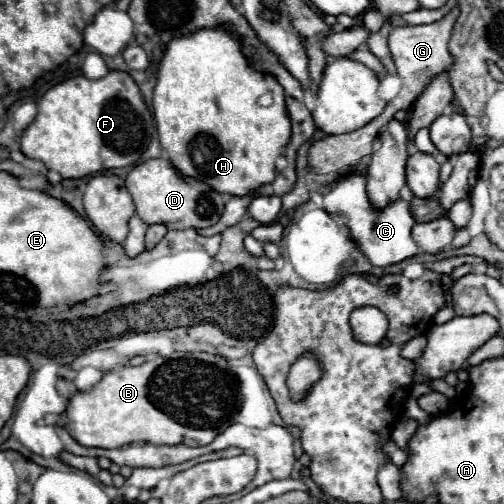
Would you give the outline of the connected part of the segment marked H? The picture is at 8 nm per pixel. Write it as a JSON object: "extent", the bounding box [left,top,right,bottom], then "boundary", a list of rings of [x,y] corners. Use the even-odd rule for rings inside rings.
{"extent":[153,28,291,196],"boundary":[[[201,28],[201,32],[179,36],[165,48],[153,90],[153,114],[161,146],[181,174],[193,176],[221,194],[243,196],[261,184],[273,182],[275,160],[283,154],[283,148],[289,142],[291,124],[283,92],[281,84],[277,84],[271,74],[251,66],[249,58],[243,54],[241,40],[237,40],[229,28]],[[269,92],[271,102],[263,102]]]}

